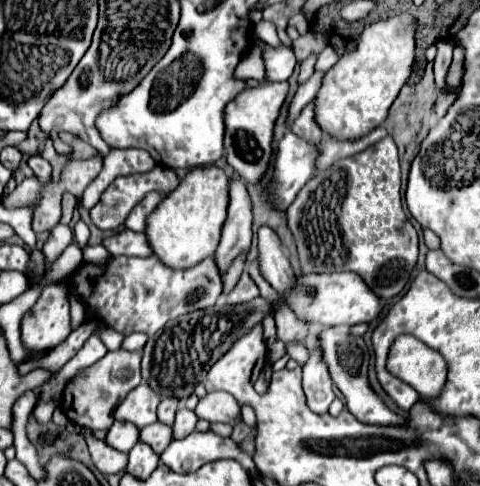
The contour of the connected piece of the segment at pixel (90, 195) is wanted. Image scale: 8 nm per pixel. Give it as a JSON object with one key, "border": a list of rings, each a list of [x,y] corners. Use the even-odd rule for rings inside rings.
{"border":[[[111,149],[111,153],[103,159],[101,173],[83,193],[85,209],[91,209],[99,201],[101,193],[113,183],[115,177],[133,175],[133,173],[147,173],[153,167],[155,167],[155,161],[147,151],[141,151],[141,149]]]}

